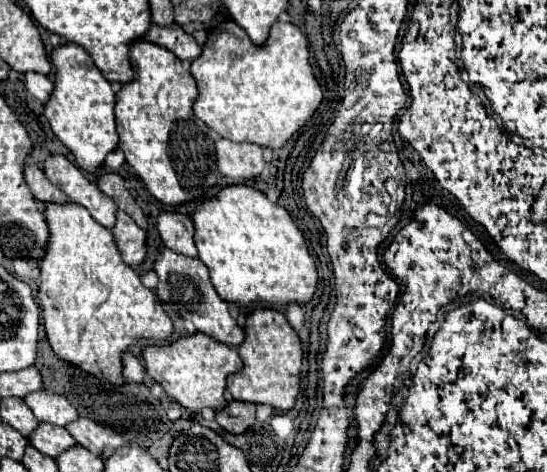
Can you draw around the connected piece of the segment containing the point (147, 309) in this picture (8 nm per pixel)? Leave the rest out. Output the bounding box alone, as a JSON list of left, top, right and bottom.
[38,203,172,387]

